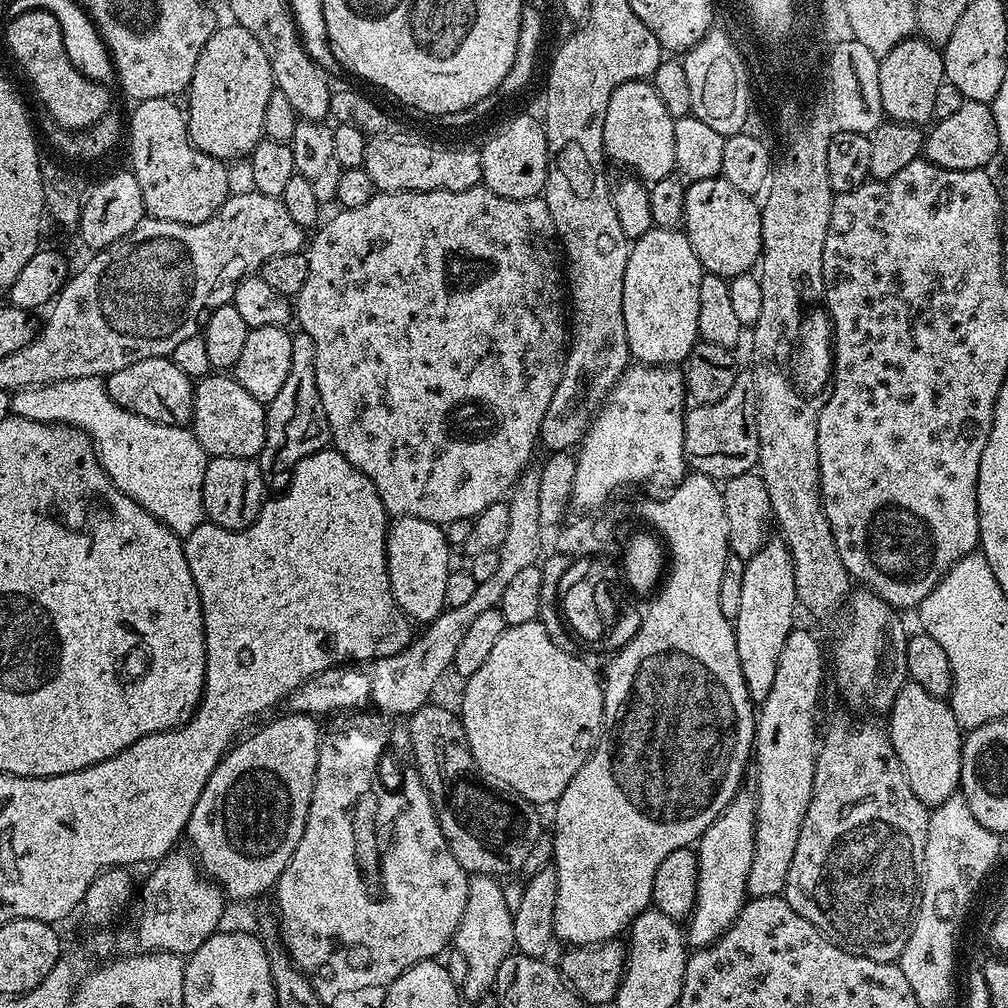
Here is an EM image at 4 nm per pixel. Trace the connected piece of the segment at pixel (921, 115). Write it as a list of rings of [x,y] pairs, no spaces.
[[[909,38],[898,42],[898,46],[879,57],[879,62],[878,90],[882,90],[885,117],[900,124],[927,125],[933,119],[934,97],[938,86],[946,83],[943,51],[923,38]]]

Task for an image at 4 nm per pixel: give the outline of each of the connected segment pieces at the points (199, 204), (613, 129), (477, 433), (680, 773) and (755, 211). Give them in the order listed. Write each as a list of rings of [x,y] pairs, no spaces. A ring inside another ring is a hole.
[[[150,98],[139,101],[132,112],[132,164],[130,171],[138,178],[142,186],[144,211],[151,219],[166,222],[197,224],[206,222],[224,205],[230,195],[228,172],[225,161],[216,160],[210,154],[198,150],[188,136],[185,113],[172,98]]]
[[[631,80],[620,84],[614,94],[610,94],[602,138],[605,157],[609,161],[629,164],[636,171],[633,173],[645,182],[661,180],[676,172],[674,117],[668,113],[666,102],[648,80]]]
[[[477,186],[470,190],[461,192],[451,192],[450,190],[434,190],[433,192],[381,192],[370,198],[370,202],[365,202],[362,206],[353,208],[340,208],[332,217],[325,219],[323,223],[315,229],[310,243],[306,248],[310,275],[306,278],[306,286],[294,298],[294,320],[298,325],[299,331],[310,334],[314,338],[314,350],[316,351],[316,377],[318,378],[318,394],[322,398],[322,410],[326,410],[326,422],[332,435],[331,447],[337,452],[341,452],[370,482],[374,482],[374,490],[378,498],[382,498],[382,506],[389,517],[413,516],[414,518],[426,518],[426,522],[434,522],[441,526],[447,526],[455,520],[471,521],[486,506],[501,503],[509,495],[513,484],[520,478],[521,472],[529,467],[532,451],[538,448],[540,438],[540,427],[542,418],[546,418],[546,406],[550,406],[550,398],[554,398],[554,390],[558,390],[558,382],[562,378],[564,369],[564,357],[566,349],[570,343],[570,332],[566,327],[566,272],[562,267],[562,245],[556,235],[556,227],[552,221],[550,210],[542,198],[531,200],[511,200],[502,198],[498,194],[491,192],[489,188]]]
[[[692,472],[685,475],[684,479],[675,485],[674,490],[671,489],[667,493],[668,504],[660,504],[660,508],[652,508],[652,516],[656,516],[656,529],[662,537],[663,543],[666,545],[667,551],[670,553],[670,567],[666,572],[666,579],[663,581],[662,587],[651,597],[653,599],[648,605],[643,605],[640,625],[634,634],[634,638],[630,638],[630,642],[626,642],[624,647],[615,653],[616,656],[608,664],[608,680],[603,681],[604,685],[604,726],[600,733],[600,738],[596,742],[595,748],[592,749],[591,756],[582,766],[582,770],[578,770],[578,774],[574,774],[574,778],[570,782],[570,786],[566,786],[566,790],[561,794],[560,799],[554,805],[556,811],[556,829],[551,829],[550,835],[553,840],[553,856],[551,863],[554,865],[558,878],[558,894],[557,902],[554,905],[553,930],[555,939],[565,940],[563,943],[568,946],[577,944],[600,944],[604,940],[615,940],[621,935],[620,931],[627,929],[632,921],[645,911],[652,904],[652,887],[654,886],[654,874],[658,870],[658,866],[662,866],[662,858],[666,858],[666,854],[674,854],[674,850],[686,848],[695,845],[699,841],[700,836],[710,826],[710,822],[714,822],[714,818],[718,818],[718,814],[722,814],[722,810],[726,810],[726,806],[740,791],[745,783],[744,771],[749,771],[750,761],[754,756],[754,745],[756,742],[756,714],[757,709],[752,703],[750,694],[746,690],[746,678],[742,678],[742,666],[738,662],[738,650],[736,649],[736,630],[733,621],[727,620],[722,616],[721,607],[719,606],[719,586],[722,584],[723,570],[729,558],[728,550],[728,531],[726,530],[726,506],[724,505],[724,493],[721,485],[717,481],[711,480],[708,476],[703,476],[700,472]]]
[[[720,176],[691,181],[686,187],[683,231],[705,272],[731,278],[752,272],[762,251],[761,205]],[[756,203],[756,204],[755,204]]]

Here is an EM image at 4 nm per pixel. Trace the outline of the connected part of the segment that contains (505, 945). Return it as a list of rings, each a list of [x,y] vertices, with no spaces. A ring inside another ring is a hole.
[[[473,875],[469,879],[466,910],[463,911],[462,922],[453,936],[454,948],[464,955],[468,971],[466,980],[460,986],[461,997],[470,1004],[475,1004],[484,995],[487,995],[495,985],[497,968],[511,955],[515,949],[513,932],[513,913],[506,906],[503,885],[493,876]]]

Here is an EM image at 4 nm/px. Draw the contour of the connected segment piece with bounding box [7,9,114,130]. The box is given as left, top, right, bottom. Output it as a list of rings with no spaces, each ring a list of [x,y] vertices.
[[[31,9],[20,17],[7,21],[8,48],[24,67],[34,91],[40,95],[44,108],[61,124],[64,130],[83,130],[98,123],[103,116],[111,113],[112,96],[109,85],[92,81],[75,68],[67,57],[63,45],[62,27],[54,14],[45,9]]]

